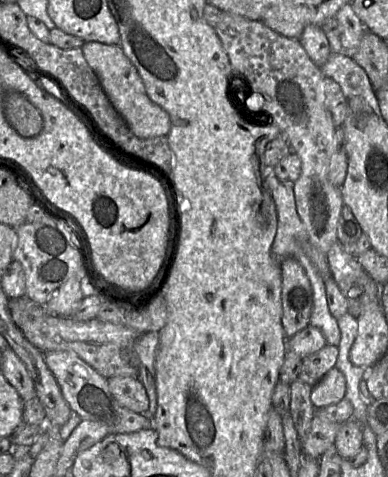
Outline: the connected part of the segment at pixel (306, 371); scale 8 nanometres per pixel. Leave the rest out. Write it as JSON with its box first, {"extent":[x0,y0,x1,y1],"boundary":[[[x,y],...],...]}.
{"extent":[298,345,338,386],"boundary":[[[326,345],[319,351],[303,358],[298,379],[315,386],[321,378],[336,365],[338,347]]]}

